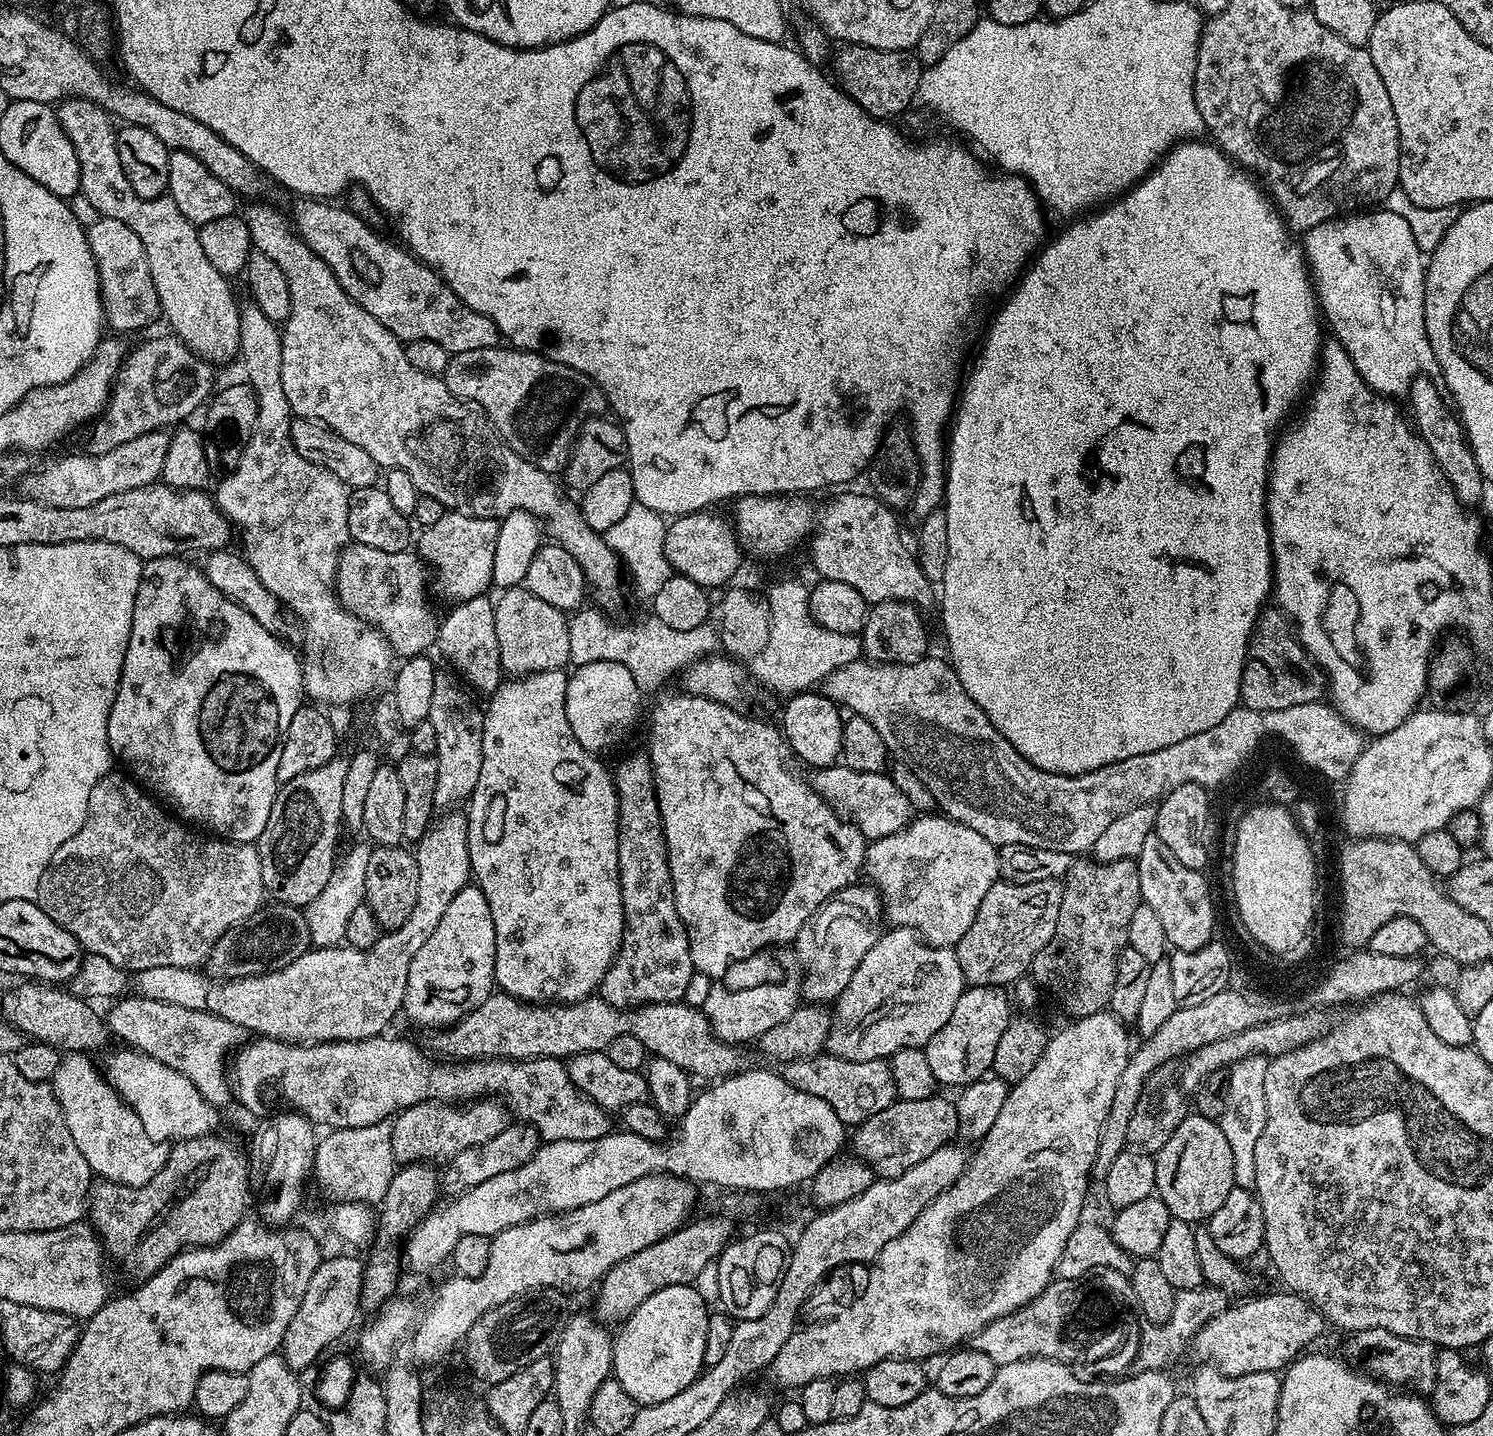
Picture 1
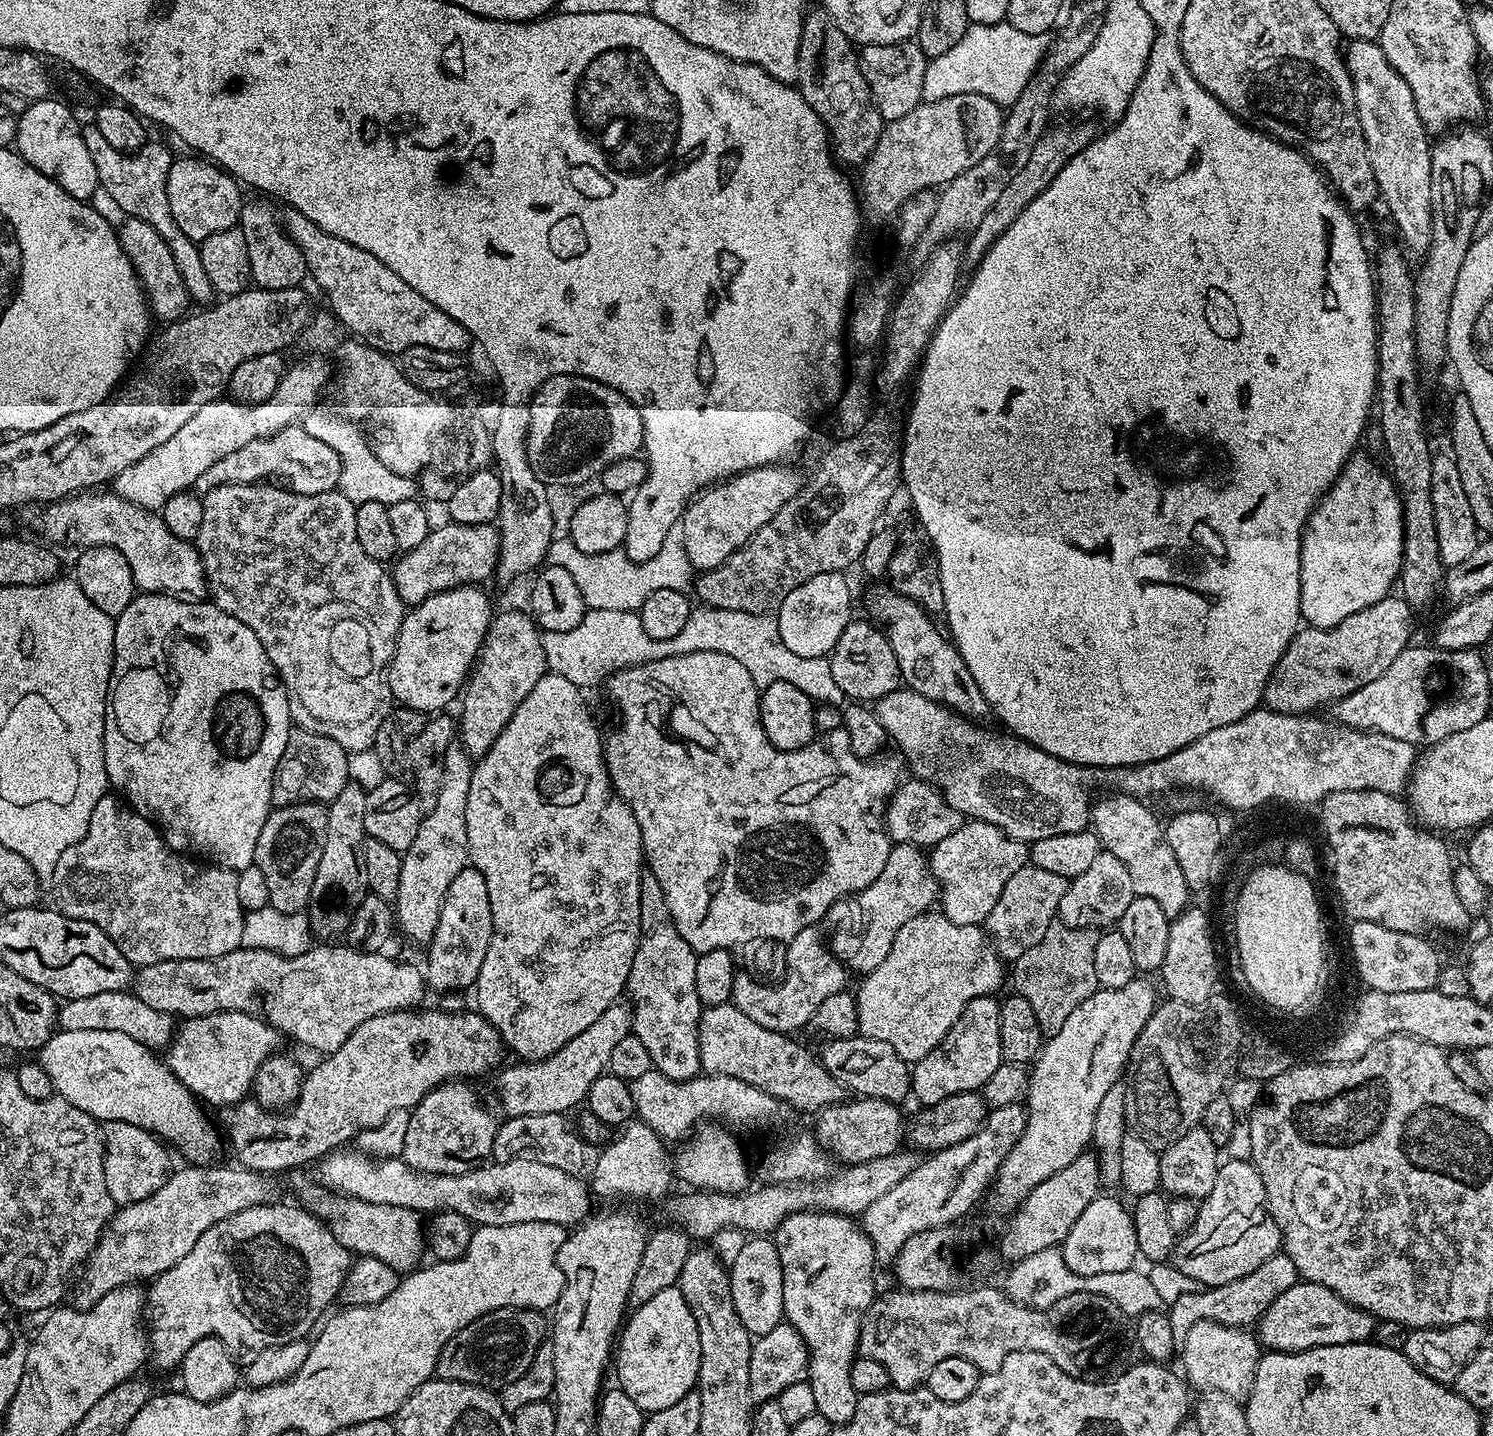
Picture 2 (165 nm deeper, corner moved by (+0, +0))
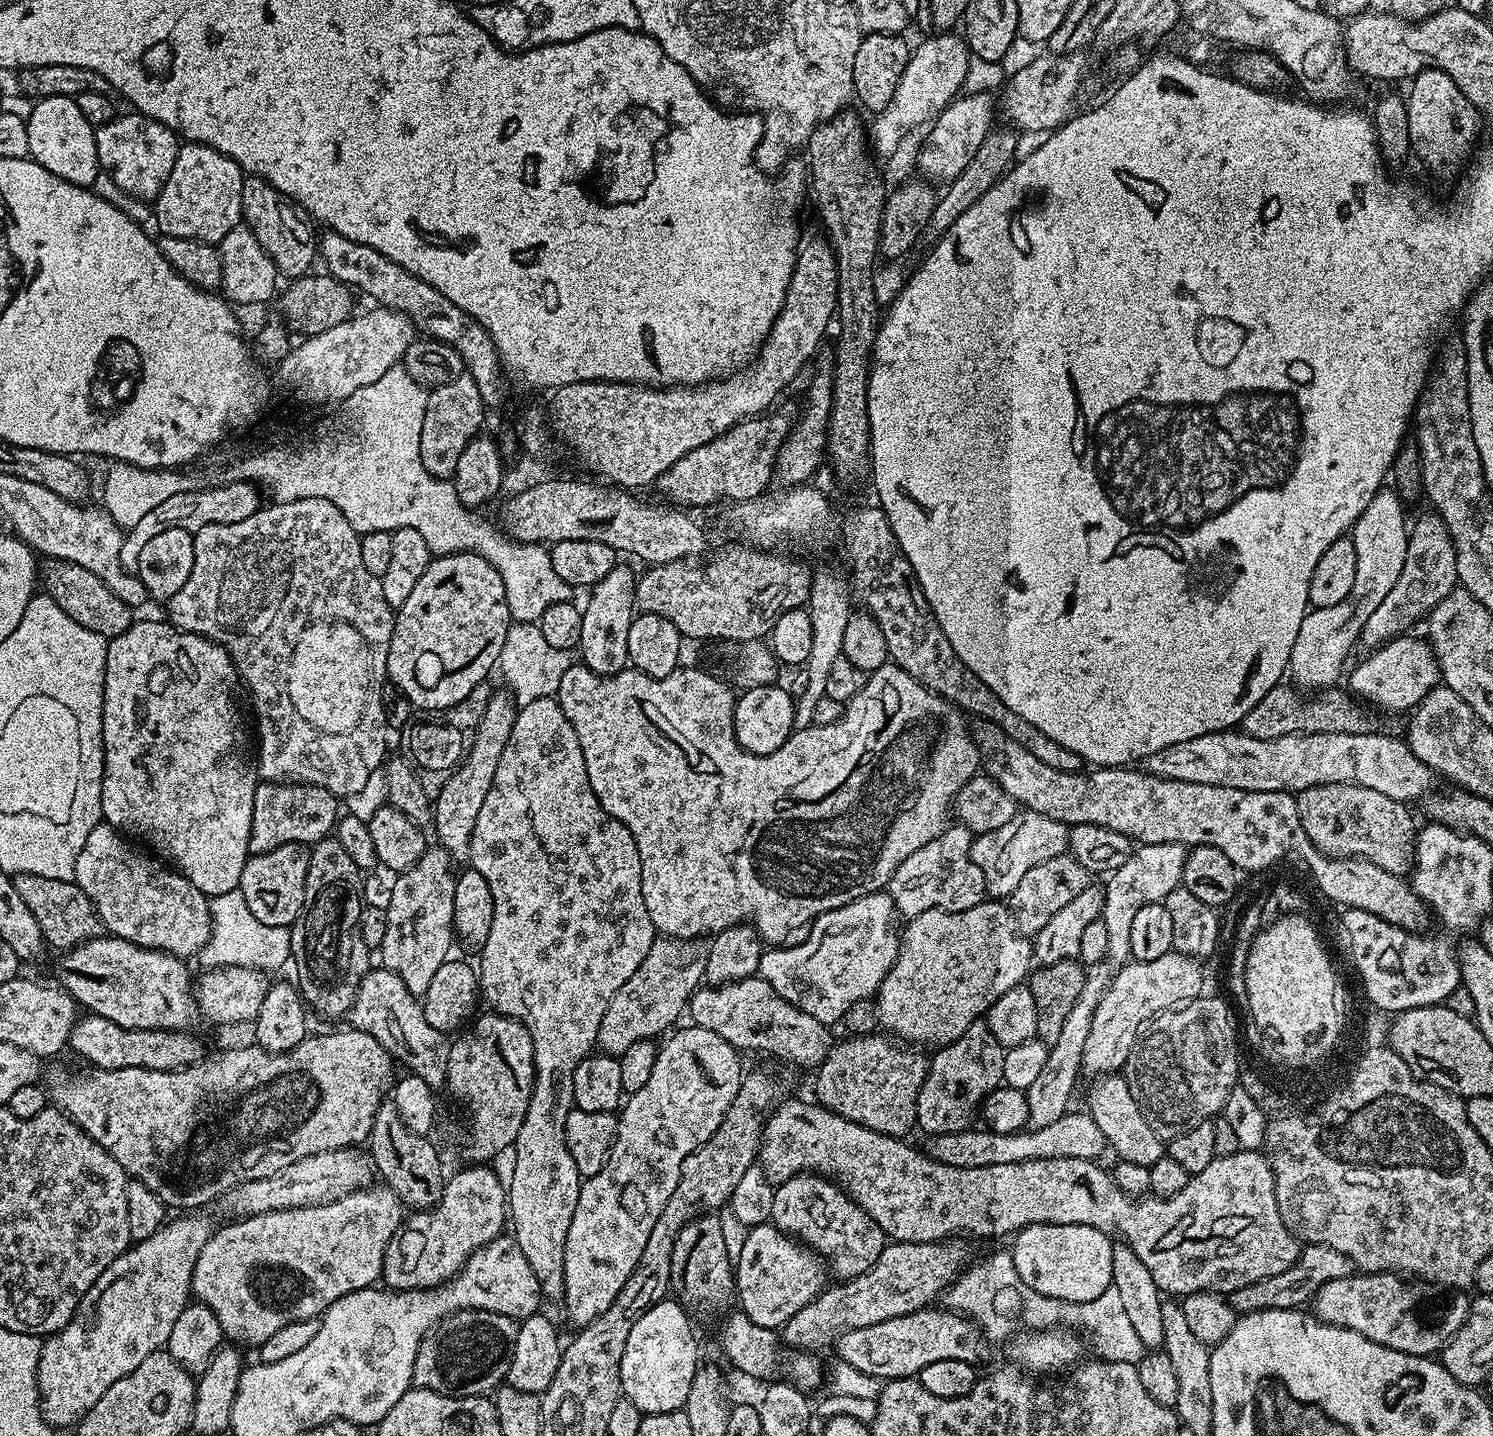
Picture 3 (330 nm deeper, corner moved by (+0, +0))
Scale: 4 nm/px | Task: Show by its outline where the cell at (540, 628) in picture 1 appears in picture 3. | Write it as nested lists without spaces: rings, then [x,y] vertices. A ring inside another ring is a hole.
[[[507,690],[493,691],[490,702],[486,706],[486,714],[482,722],[476,724],[472,733],[472,745],[466,749],[466,755],[452,769],[450,778],[434,797],[434,827],[439,847],[446,849],[453,861],[468,860],[470,854],[470,838],[474,834],[474,822],[478,822],[478,813],[482,811],[482,802],[486,802],[486,794],[494,786],[494,770],[498,770],[498,758],[502,758],[502,750],[506,750],[506,742],[510,742],[510,730],[514,730],[518,705]]]

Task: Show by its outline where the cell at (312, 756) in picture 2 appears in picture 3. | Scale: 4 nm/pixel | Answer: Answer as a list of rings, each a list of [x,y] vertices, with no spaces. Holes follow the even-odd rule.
[[[260,782],[254,794],[254,816],[250,822],[251,855],[278,850],[278,846],[303,844],[311,846],[333,835],[338,823],[337,797],[324,788],[299,782]]]

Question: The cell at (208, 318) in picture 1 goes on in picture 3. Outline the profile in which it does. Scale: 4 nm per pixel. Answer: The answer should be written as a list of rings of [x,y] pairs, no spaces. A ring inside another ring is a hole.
[[[128,110],[125,116],[117,115],[110,122],[96,128],[96,149],[102,172],[109,175],[126,194],[147,202],[155,201],[162,186],[166,186],[166,178],[170,178],[170,170],[174,170],[174,158],[178,158],[180,146],[181,141],[175,132],[162,126],[162,122],[151,120],[149,116],[135,110]]]

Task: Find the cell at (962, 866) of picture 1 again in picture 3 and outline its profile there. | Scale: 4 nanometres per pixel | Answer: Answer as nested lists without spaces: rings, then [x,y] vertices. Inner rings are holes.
[[[1020,810],[1014,818],[1010,818],[1010,822],[1006,822],[1006,826],[979,833],[972,842],[972,861],[978,870],[982,870],[987,895],[992,898],[1011,896],[1014,886],[1018,886],[1018,882],[1022,882],[1022,877],[1029,870],[1034,870],[1034,866],[1065,855],[1069,831],[1069,825],[1046,818],[1046,814]]]

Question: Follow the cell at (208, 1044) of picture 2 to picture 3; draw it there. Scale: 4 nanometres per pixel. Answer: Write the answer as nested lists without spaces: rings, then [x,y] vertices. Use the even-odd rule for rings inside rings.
[[[91,1014],[77,1019],[72,1033],[68,1036],[67,1047],[73,1048],[84,1060],[92,1063],[96,1070],[110,1068],[145,1068],[146,1070],[166,1070],[174,1072],[178,1068],[188,1068],[205,1059],[204,1044],[191,1031],[171,1032],[170,1030],[130,1030],[118,1026],[101,1016]]]

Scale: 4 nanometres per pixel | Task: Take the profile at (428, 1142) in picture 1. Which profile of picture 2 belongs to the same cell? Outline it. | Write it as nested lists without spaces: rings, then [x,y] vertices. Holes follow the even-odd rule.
[[[627,1003],[611,1004],[598,1018],[586,1026],[578,1038],[570,1038],[562,1050],[544,1060],[531,1062],[512,1062],[508,1069],[496,1080],[496,1092],[500,1095],[500,1104],[504,1107],[503,1115],[529,1116],[530,1114],[550,1114],[551,1112],[567,1113],[567,1108],[575,1104],[583,1105],[588,1099],[590,1086],[594,1086],[594,1078],[608,1072],[610,1053],[616,1043],[630,1035],[632,1030],[632,1010]]]

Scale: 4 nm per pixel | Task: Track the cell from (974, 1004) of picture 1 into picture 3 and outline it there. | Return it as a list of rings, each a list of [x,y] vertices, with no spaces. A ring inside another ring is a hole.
[[[984,1022],[971,1024],[962,1038],[939,1049],[936,1057],[931,1057],[928,1074],[918,1090],[916,1123],[919,1131],[932,1136],[969,1131],[973,1127],[972,1119],[975,1116],[977,1119],[985,1098],[1001,1087],[1005,1051]]]

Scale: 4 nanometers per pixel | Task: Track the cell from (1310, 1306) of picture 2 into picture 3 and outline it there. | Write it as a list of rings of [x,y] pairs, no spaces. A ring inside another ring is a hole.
[[[1360,1272],[1326,1282],[1310,1308],[1323,1324],[1349,1328],[1378,1346],[1411,1356],[1435,1357],[1462,1330],[1468,1318],[1469,1293],[1445,1290],[1439,1284],[1417,1282],[1394,1272]]]

